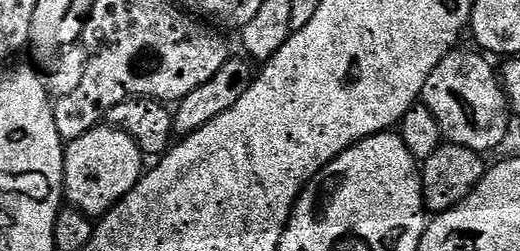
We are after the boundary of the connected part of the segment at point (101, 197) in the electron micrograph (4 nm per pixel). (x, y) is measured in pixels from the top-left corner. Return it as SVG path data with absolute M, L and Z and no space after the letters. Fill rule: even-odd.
M100 125L89 133L70 140L66 144L67 152L63 155L63 191L67 194L66 202L76 211L88 217L102 217L128 195L145 174L145 156L140 147L125 133L121 133L110 125Z

